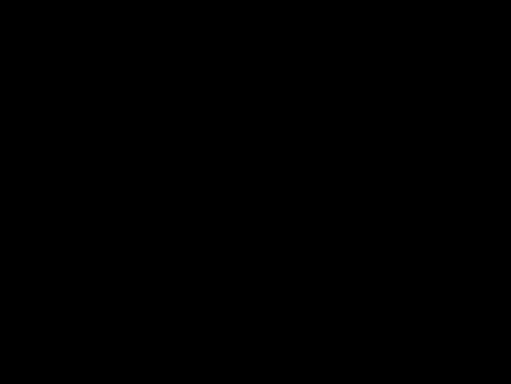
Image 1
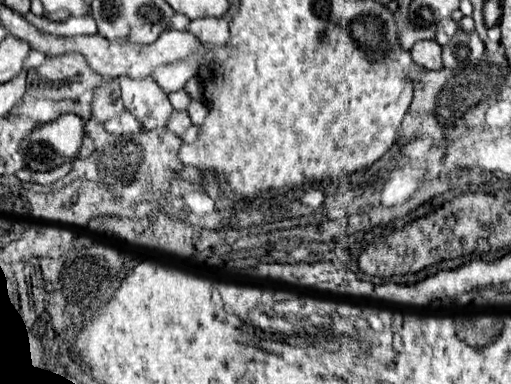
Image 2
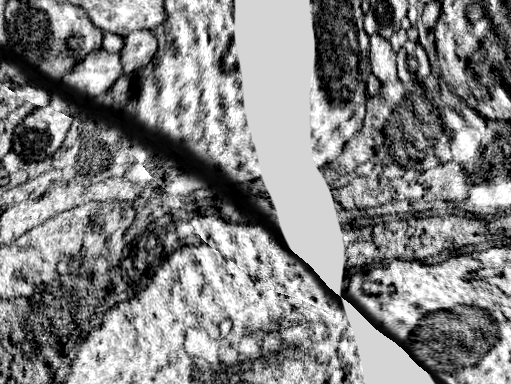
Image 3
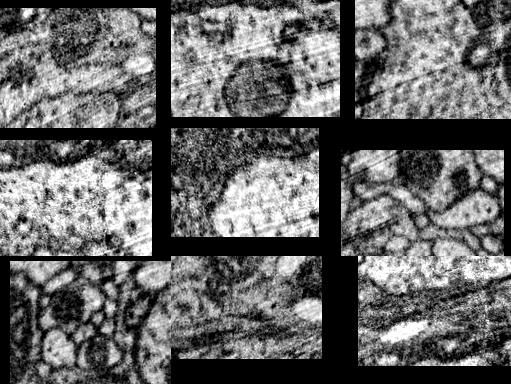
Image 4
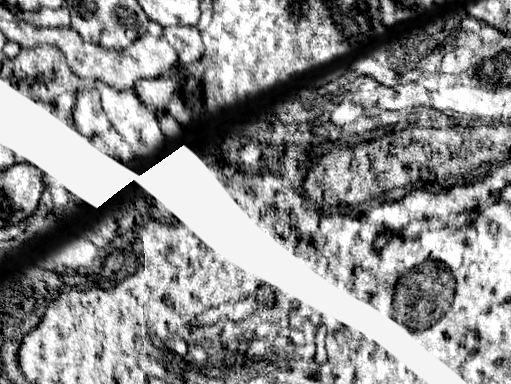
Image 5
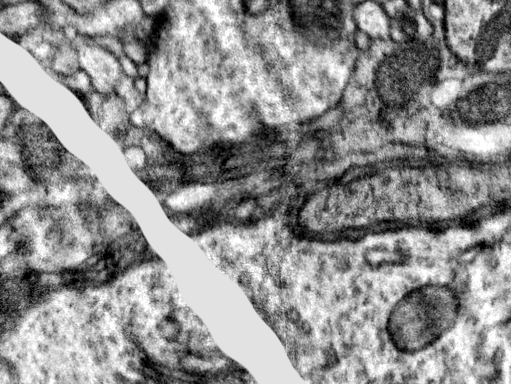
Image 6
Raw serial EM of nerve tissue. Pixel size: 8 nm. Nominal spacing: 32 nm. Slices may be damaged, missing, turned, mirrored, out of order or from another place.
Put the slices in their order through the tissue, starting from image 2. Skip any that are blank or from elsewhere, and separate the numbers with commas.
2, 5, 6, 4, 3

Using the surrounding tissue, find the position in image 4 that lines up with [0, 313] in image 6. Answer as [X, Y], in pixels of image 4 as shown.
[197, 172]

